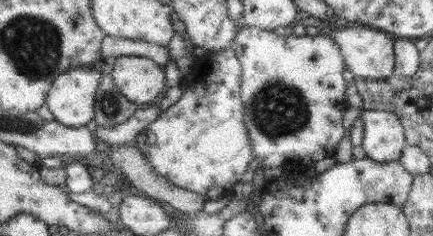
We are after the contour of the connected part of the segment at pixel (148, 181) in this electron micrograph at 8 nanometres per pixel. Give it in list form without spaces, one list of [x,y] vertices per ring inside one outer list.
[[[134,143],[134,145],[114,145],[110,149],[110,157],[112,157],[113,167],[120,168],[128,176],[130,184],[179,213],[187,215],[198,214],[198,212],[206,209],[206,203],[211,200],[208,195],[180,187],[176,183],[172,183],[167,177],[164,177],[164,175],[160,175],[160,172],[148,161],[148,157],[142,153],[138,143]]]

